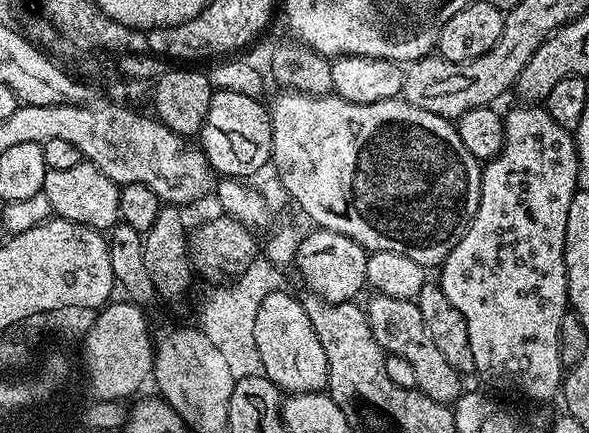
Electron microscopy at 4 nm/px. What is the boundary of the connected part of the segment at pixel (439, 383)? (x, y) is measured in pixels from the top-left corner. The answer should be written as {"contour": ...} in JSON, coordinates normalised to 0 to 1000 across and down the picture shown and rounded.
{"contour":[[[632,681],[632,693],[620,702],[623,741],[633,762],[633,781],[649,799],[652,815],[679,822],[701,845],[708,882],[705,894],[728,919],[761,938],[771,935],[783,912],[779,878],[783,864],[762,836],[756,836],[756,818],[742,808],[735,781],[722,762],[715,744],[715,716],[710,700],[699,693],[676,693],[671,686]]]}

